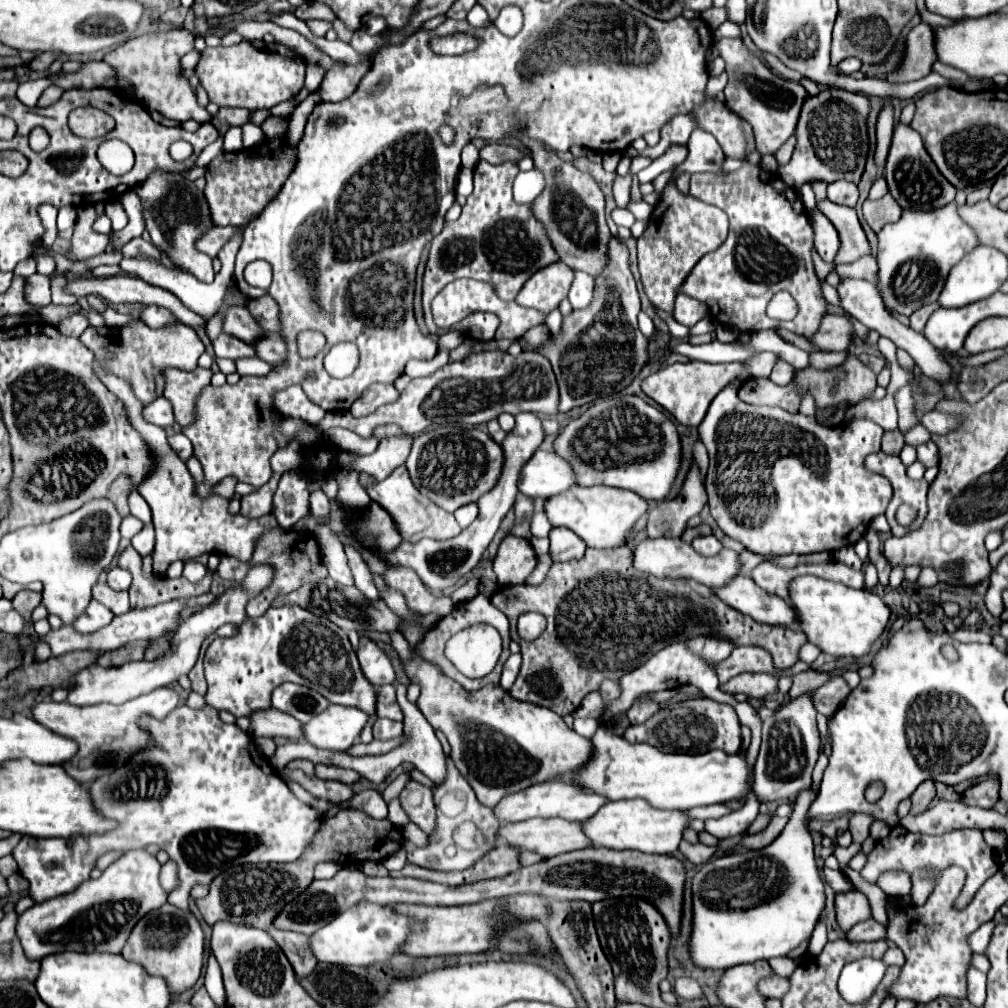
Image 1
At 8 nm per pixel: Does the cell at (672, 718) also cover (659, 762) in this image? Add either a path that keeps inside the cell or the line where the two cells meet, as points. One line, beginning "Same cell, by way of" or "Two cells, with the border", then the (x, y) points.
Two cells, with the border (623, 736), (632, 744), (648, 743), (665, 753), (705, 754), (706, 752), (720, 749), (721, 751), (728, 752), (728, 754), (735, 754), (742, 751)

